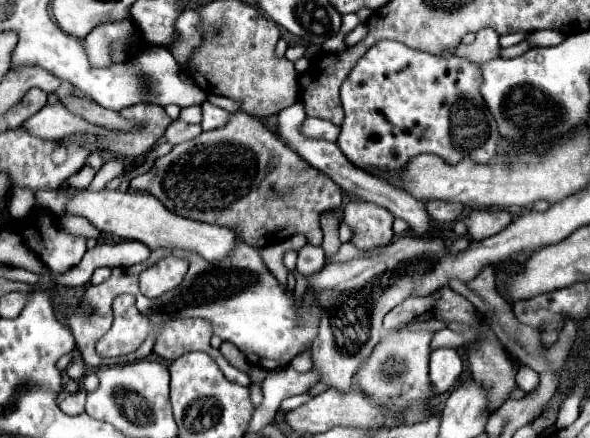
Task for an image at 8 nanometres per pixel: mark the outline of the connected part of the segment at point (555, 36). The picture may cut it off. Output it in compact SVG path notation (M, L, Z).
M537 30L537 32L531 32L527 36L527 40L537 46L555 46L555 44L563 42L565 36L559 30Z

